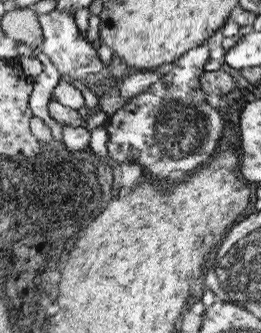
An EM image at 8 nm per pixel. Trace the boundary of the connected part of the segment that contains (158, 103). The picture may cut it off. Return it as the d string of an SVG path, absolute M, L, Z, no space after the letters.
M207 39L173 62L171 71L161 80L129 98L119 113L109 116L104 123L109 134L108 158L115 159L120 165L128 159L140 164L144 173L142 180L150 178L155 182L155 179L171 177L175 171L193 171L213 157L221 139L223 119L217 109L207 105L199 83L205 61L209 61L211 55L209 51L211 41Z

